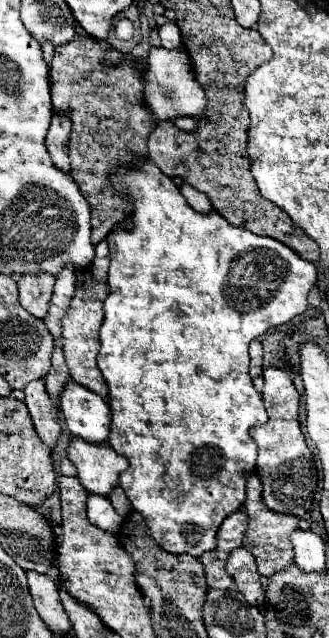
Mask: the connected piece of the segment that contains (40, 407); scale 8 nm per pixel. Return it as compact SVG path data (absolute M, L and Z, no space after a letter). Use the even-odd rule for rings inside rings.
M32 380L26 388L26 406L30 410L36 434L40 436L42 444L46 444L50 450L54 450L56 440L60 436L60 422L58 422L58 410L52 408L52 402L46 394L44 380Z

